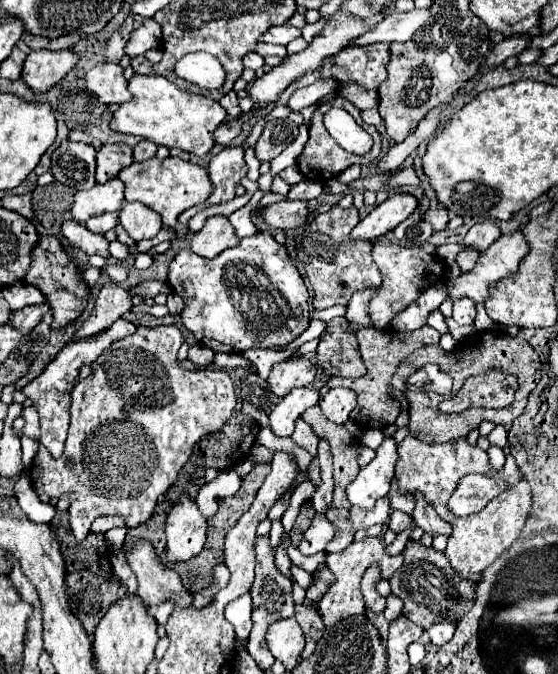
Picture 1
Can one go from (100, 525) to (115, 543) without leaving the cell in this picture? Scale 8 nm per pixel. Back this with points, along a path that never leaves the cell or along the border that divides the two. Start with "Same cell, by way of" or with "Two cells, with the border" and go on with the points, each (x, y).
Two cells, with the border (104, 534), (111, 529), (122, 528), (125, 526)

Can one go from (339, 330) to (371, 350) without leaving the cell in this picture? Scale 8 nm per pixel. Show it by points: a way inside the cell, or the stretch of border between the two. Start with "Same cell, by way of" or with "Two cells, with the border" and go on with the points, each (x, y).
Two cells, with the border (331, 378), (358, 378), (363, 377), (367, 373), (366, 366), (361, 358), (361, 352), (359, 352), (356, 332)

